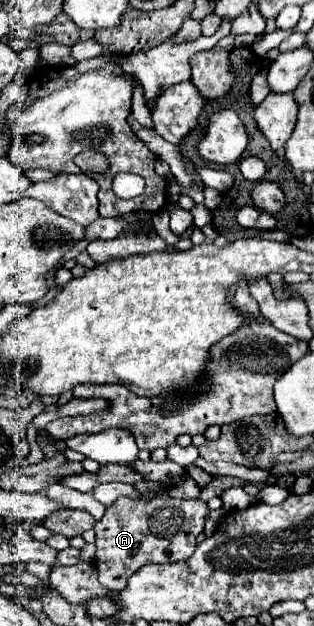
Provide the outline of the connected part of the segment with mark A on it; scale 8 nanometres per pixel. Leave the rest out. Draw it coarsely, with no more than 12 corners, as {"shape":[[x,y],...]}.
{"shape":[[117,498],[95,522],[99,582],[191,558],[207,502]]}

